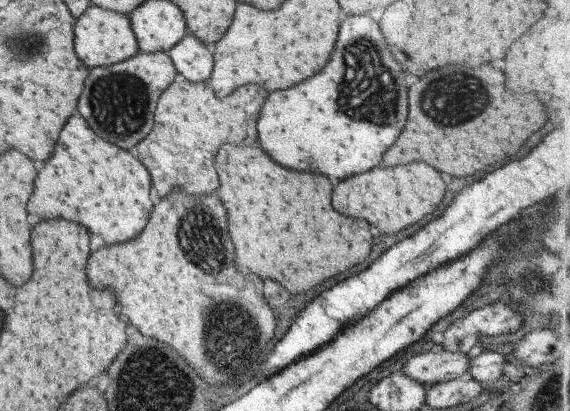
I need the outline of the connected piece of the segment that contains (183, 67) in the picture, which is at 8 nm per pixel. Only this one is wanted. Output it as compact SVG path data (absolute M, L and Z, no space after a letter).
M185 35L175 47L168 50L169 58L175 65L176 72L189 82L205 82L211 78L213 68L212 48L194 35Z

